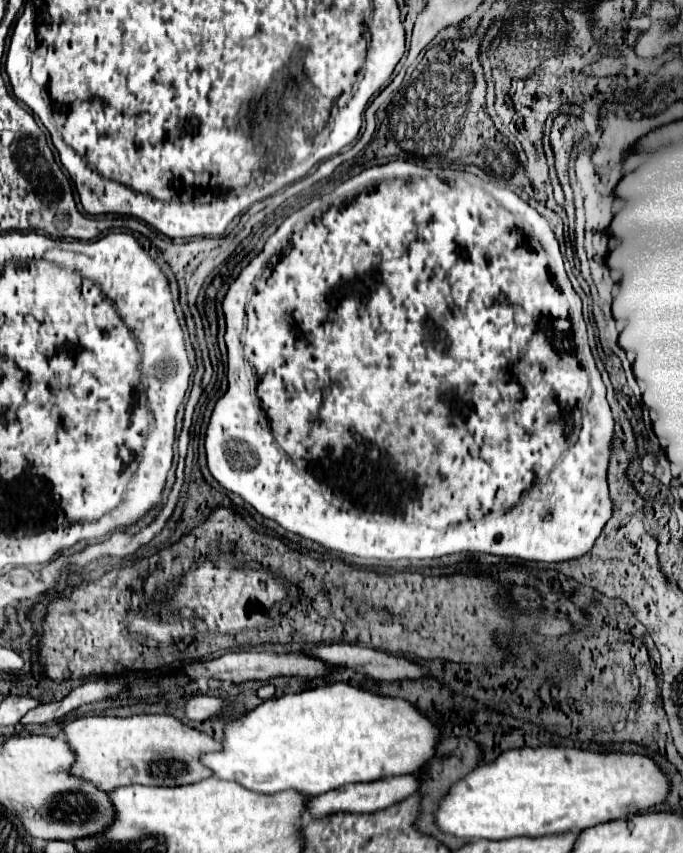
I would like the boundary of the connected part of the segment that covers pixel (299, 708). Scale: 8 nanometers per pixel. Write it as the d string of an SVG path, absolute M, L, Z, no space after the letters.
M333 683L301 693L267 699L243 719L225 725L223 751L201 757L203 765L219 779L237 781L257 793L279 793L297 789L307 795L323 795L347 783L369 783L389 775L405 775L421 769L437 755L441 729L407 699L383 697L349 683Z

